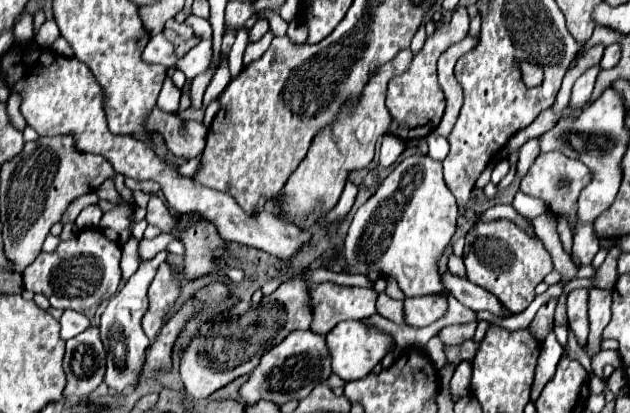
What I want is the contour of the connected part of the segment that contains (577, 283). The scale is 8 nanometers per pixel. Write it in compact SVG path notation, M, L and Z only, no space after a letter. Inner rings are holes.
M592 278L573 279L572 281L566 283L563 293L570 293L577 288L587 288L588 290L592 289L594 288L594 281Z

